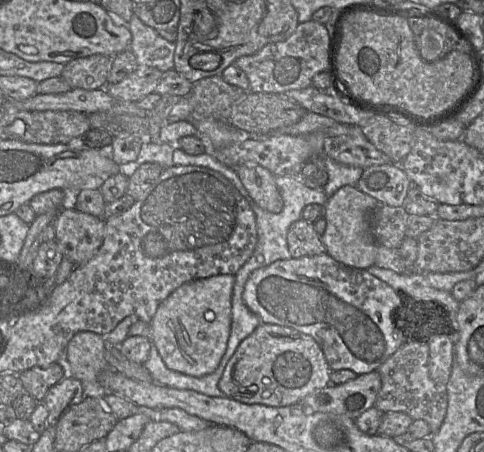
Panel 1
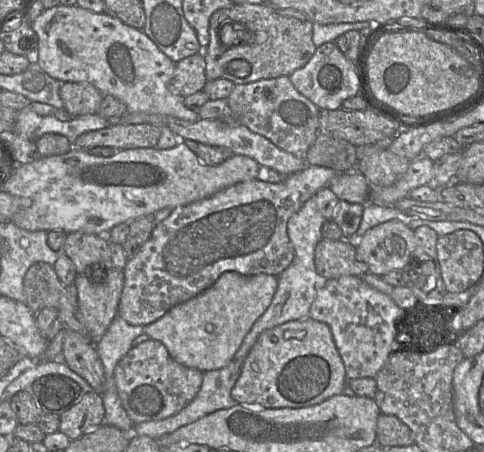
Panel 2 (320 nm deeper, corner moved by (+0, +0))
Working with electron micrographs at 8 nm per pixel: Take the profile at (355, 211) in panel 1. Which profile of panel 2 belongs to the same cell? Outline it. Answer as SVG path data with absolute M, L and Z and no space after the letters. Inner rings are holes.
M400 219L380 223L368 229L355 242L357 256L368 266L369 272L383 276L393 270L403 270L415 249L414 231Z

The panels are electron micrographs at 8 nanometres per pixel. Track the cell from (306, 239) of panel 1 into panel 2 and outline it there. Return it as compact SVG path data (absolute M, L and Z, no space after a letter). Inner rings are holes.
M322 238L314 249L314 264L317 273L326 279L369 272L367 264L357 256L353 239Z

